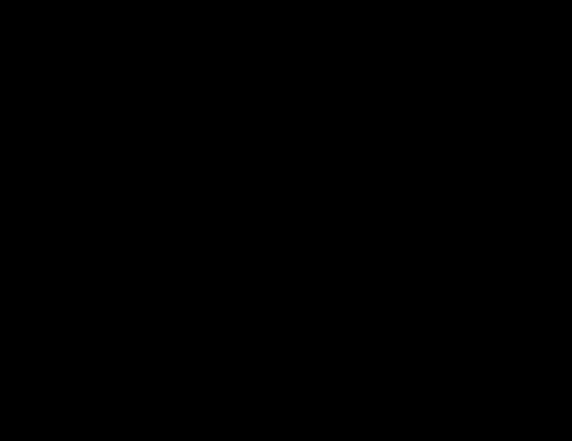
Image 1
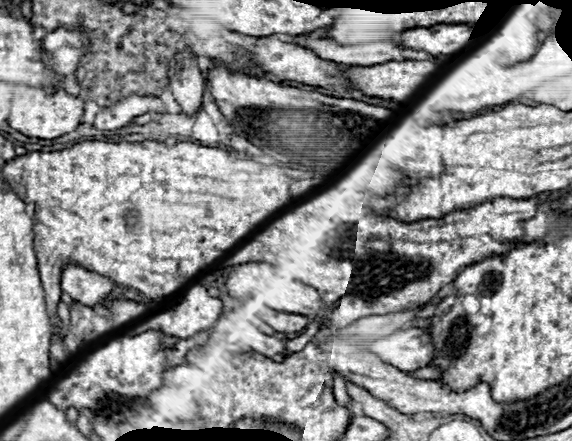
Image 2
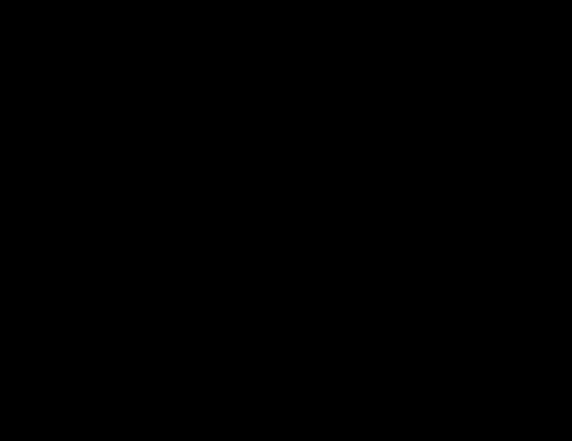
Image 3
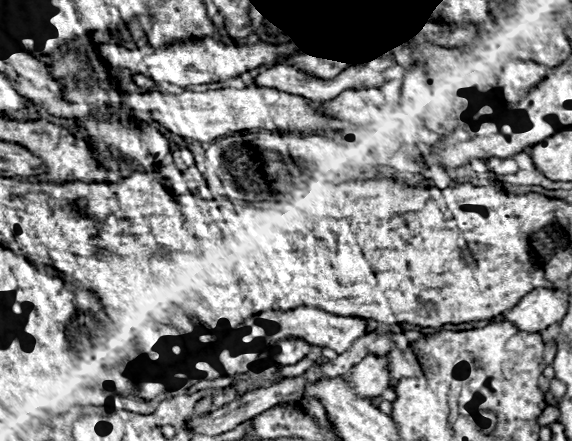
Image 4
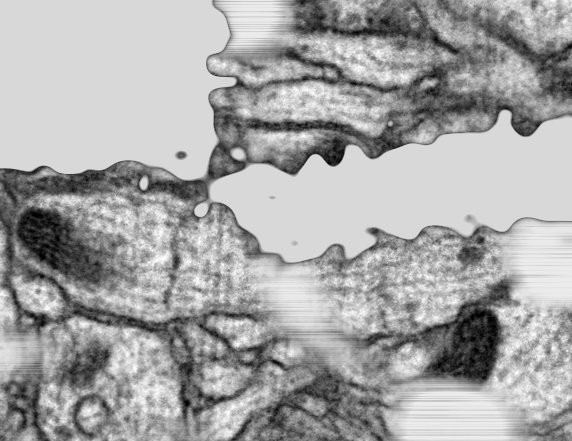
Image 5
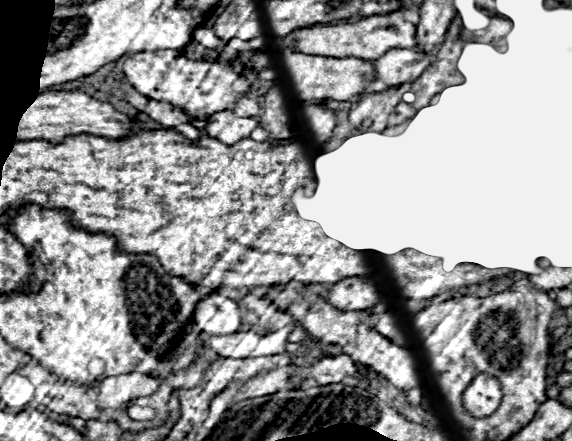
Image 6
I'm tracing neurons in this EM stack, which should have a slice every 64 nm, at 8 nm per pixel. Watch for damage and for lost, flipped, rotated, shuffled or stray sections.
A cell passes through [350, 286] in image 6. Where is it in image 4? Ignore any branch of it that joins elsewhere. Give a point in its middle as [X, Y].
[287, 353]

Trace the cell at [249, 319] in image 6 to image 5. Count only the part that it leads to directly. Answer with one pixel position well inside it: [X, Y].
[374, 356]

